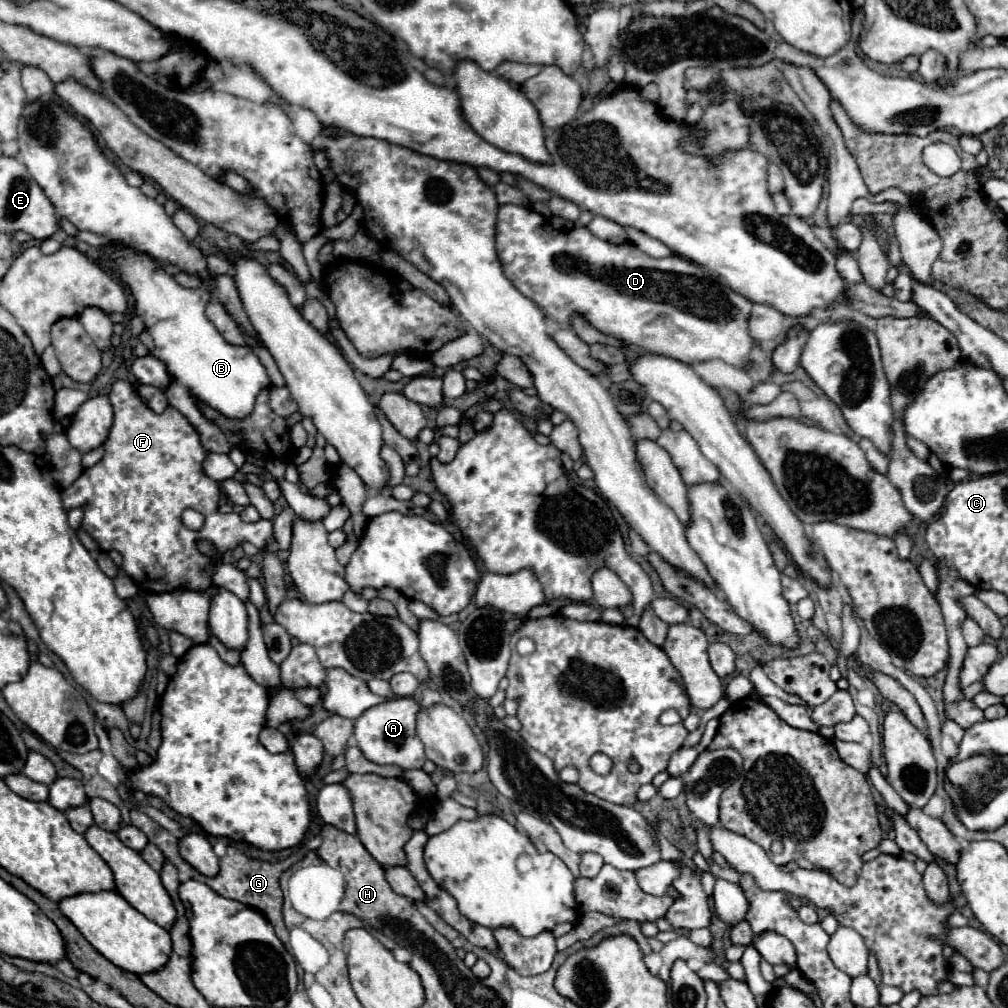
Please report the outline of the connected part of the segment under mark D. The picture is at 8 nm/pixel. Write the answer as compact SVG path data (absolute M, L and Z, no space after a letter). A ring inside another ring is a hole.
M503 204L497 212L497 254L503 264L505 276L513 286L533 300L547 316L559 324L569 324L575 314L581 314L593 328L603 334L615 336L629 346L637 346L651 354L669 356L685 364L701 360L723 360L737 368L749 364L749 350L753 348L753 338L747 332L747 318L751 312L751 302L715 280L713 296L713 276L703 268L685 258L651 258L641 252L635 244L611 244L589 232L587 226L575 224L571 230L553 230L545 216L537 214L533 208Z

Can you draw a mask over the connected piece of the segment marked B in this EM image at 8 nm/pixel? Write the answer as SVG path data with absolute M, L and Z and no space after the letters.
M119 244L113 250L111 260L115 262L115 270L121 274L121 280L129 286L135 296L137 316L143 320L147 332L153 336L155 350L153 358L165 362L167 374L171 382L165 390L169 404L197 426L201 436L201 444L209 452L229 454L235 446L245 444L245 434L225 432L213 420L205 418L203 410L197 408L195 402L203 402L209 408L217 410L225 418L243 420L253 408L261 390L271 386L271 378L267 376L265 366L259 362L257 354L251 346L233 346L221 338L217 328L205 316L205 306L211 300L211 294L205 288L181 288L169 274L163 272L161 266L153 262L147 254L137 254L135 250Z

